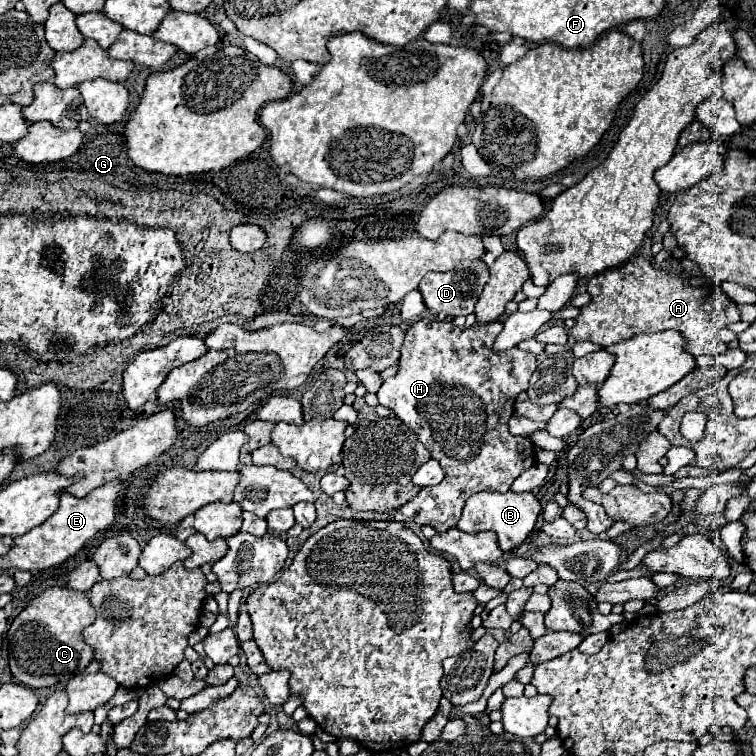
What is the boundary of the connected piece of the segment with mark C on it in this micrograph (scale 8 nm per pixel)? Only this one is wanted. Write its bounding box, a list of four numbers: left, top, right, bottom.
[7,587,95,689]

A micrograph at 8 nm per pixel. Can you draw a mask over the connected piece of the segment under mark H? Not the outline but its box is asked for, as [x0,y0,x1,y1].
[377,319,537,533]

